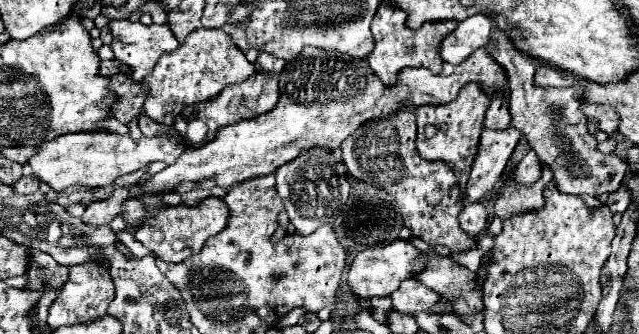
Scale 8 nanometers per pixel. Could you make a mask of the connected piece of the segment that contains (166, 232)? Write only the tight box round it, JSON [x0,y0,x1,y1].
[135,197,229,263]

